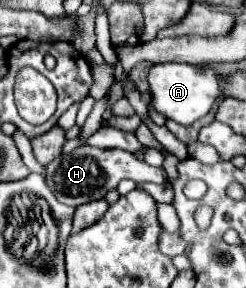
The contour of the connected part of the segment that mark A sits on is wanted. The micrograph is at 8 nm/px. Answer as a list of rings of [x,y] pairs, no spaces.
[[[153,64],[147,80],[153,112],[171,118],[183,126],[189,126],[197,118],[205,116],[211,110],[213,102],[221,96],[219,74],[211,68],[199,68],[191,64]]]

